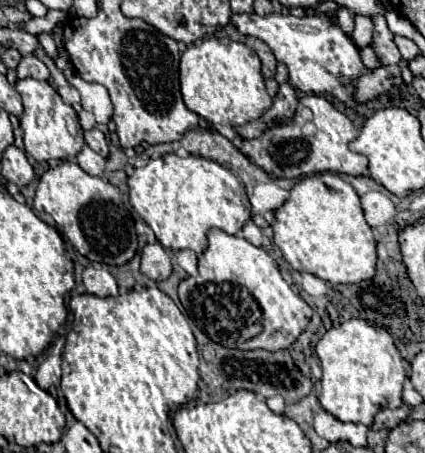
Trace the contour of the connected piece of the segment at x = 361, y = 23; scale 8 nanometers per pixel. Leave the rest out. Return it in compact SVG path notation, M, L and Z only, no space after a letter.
M356 16L356 26L352 32L352 40L356 42L356 46L366 48L372 46L372 20L366 16Z

